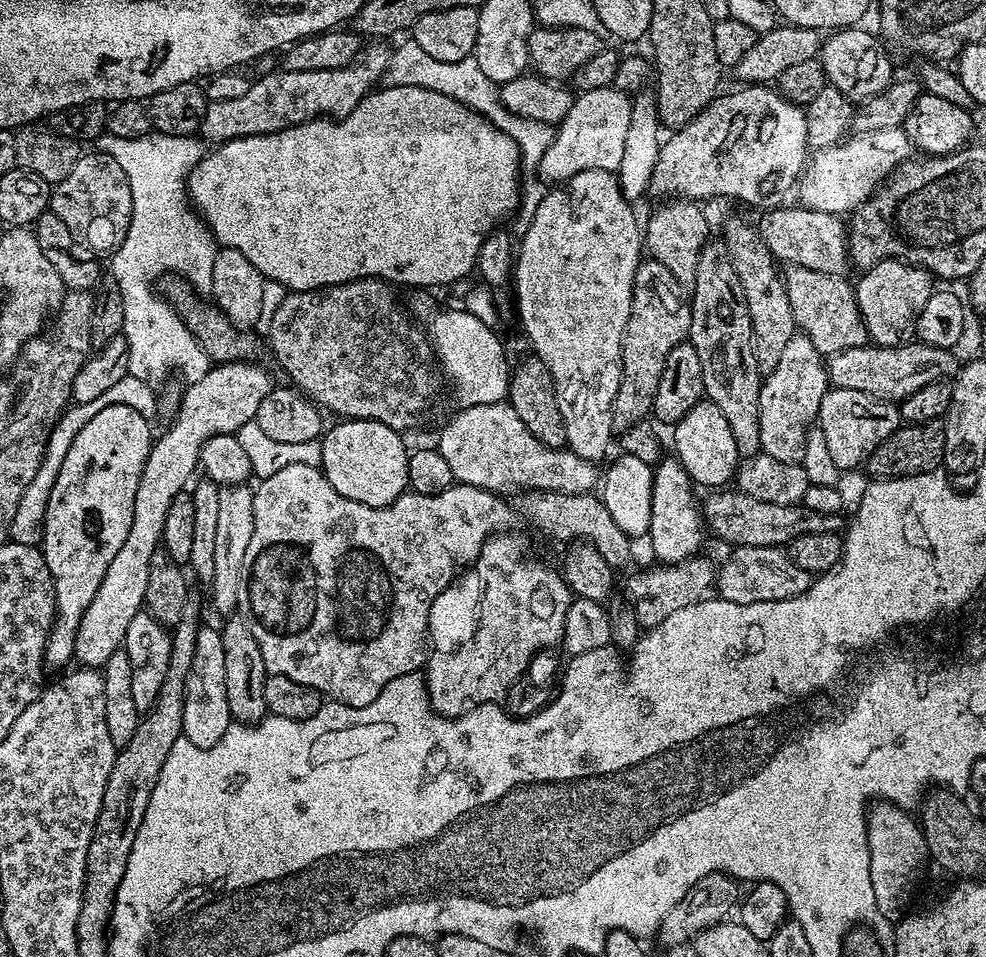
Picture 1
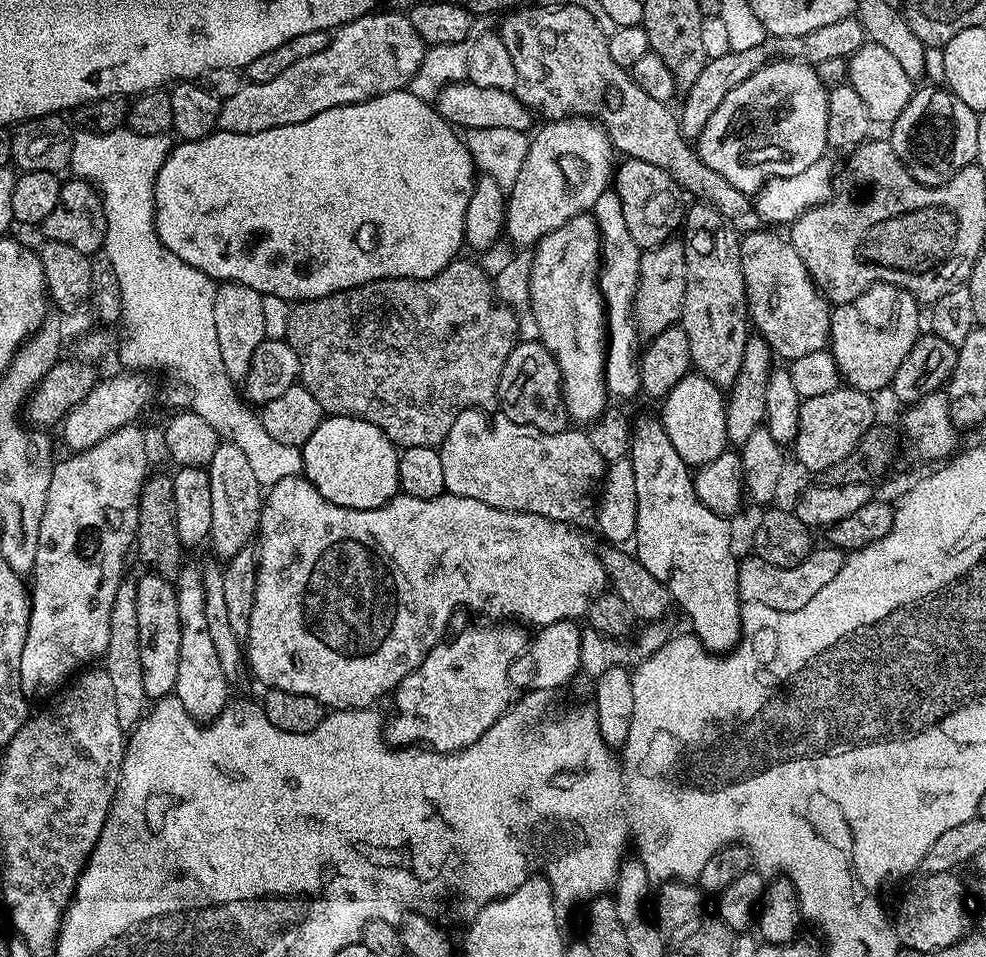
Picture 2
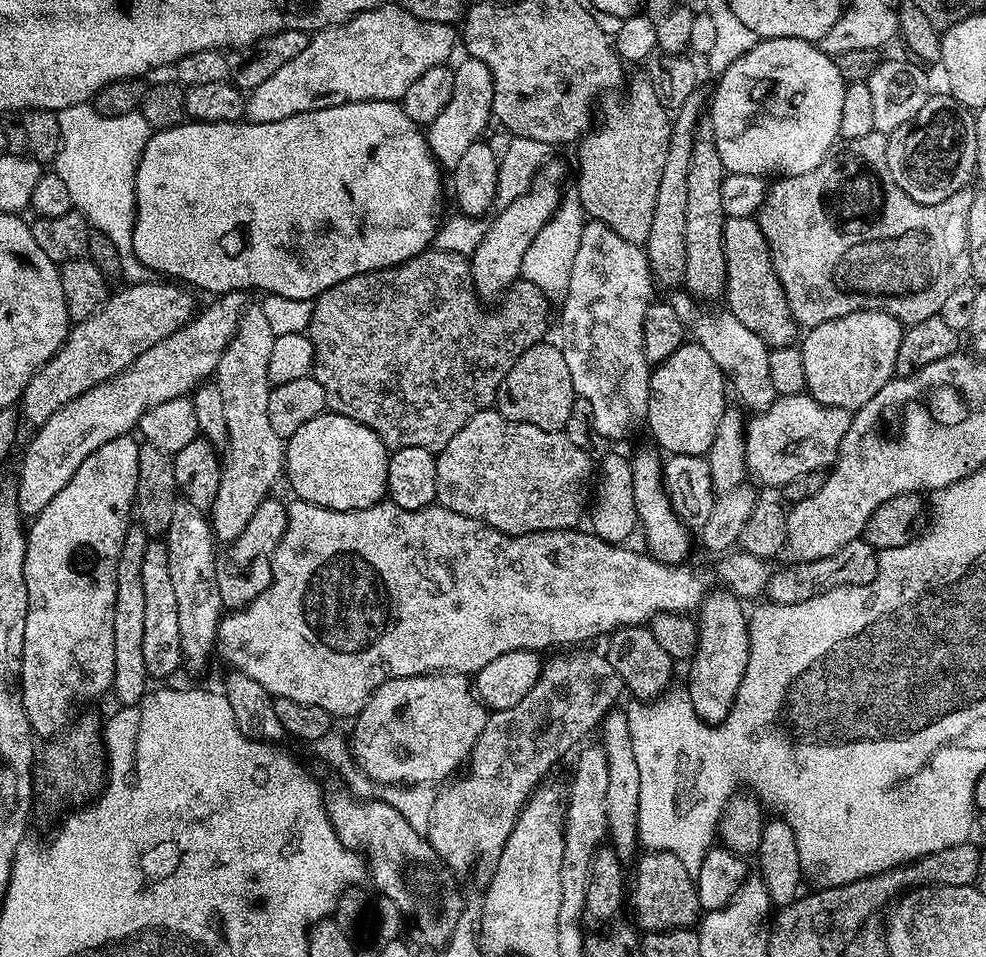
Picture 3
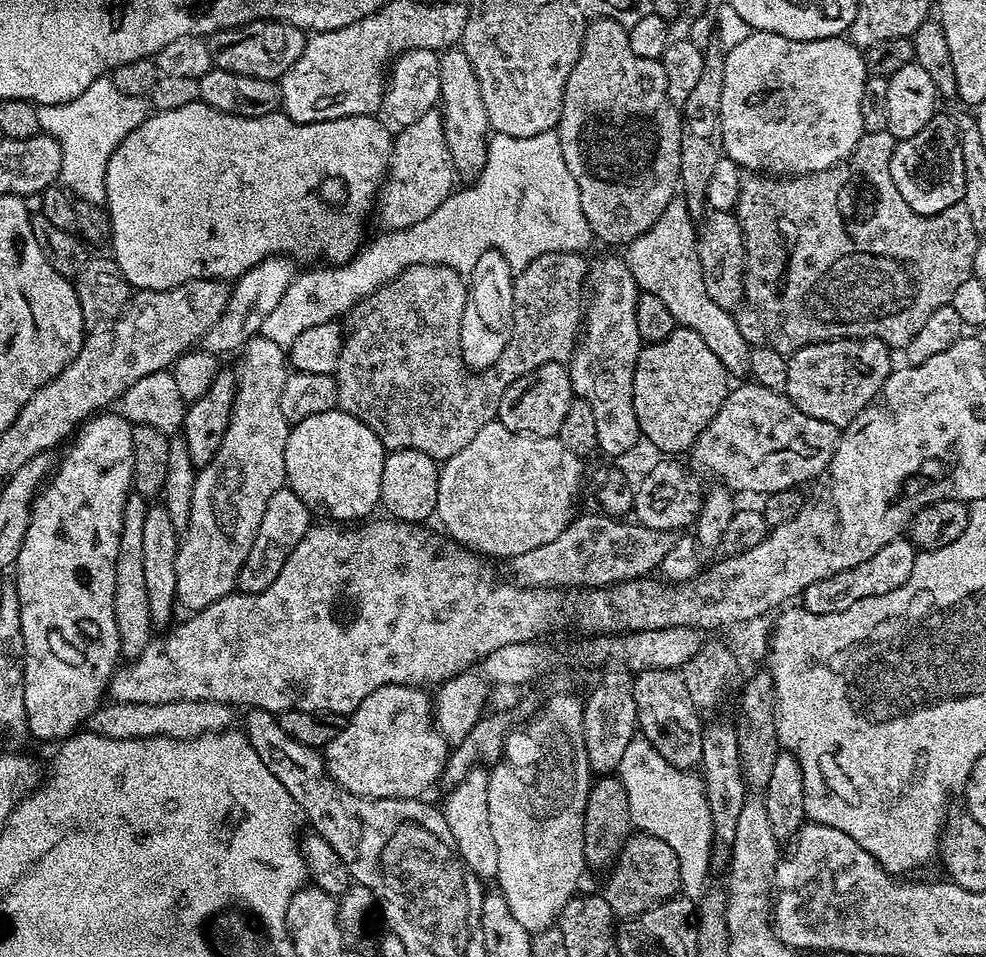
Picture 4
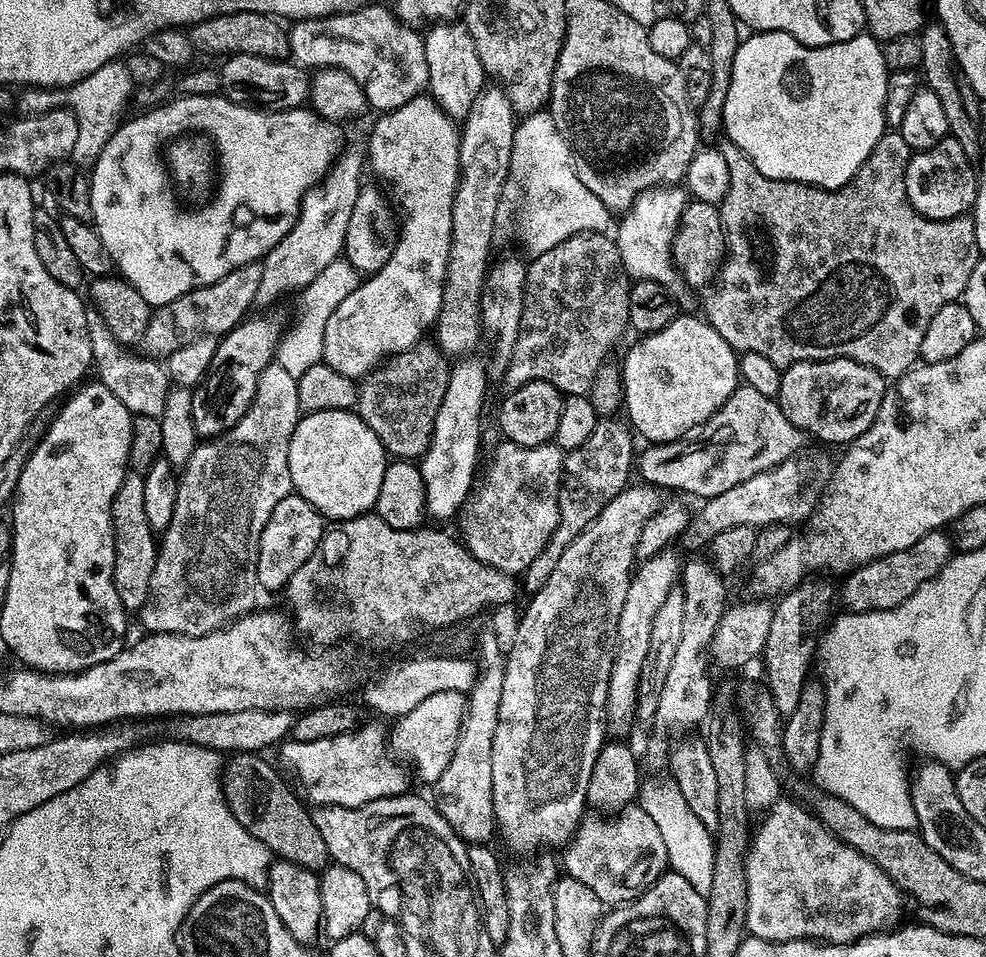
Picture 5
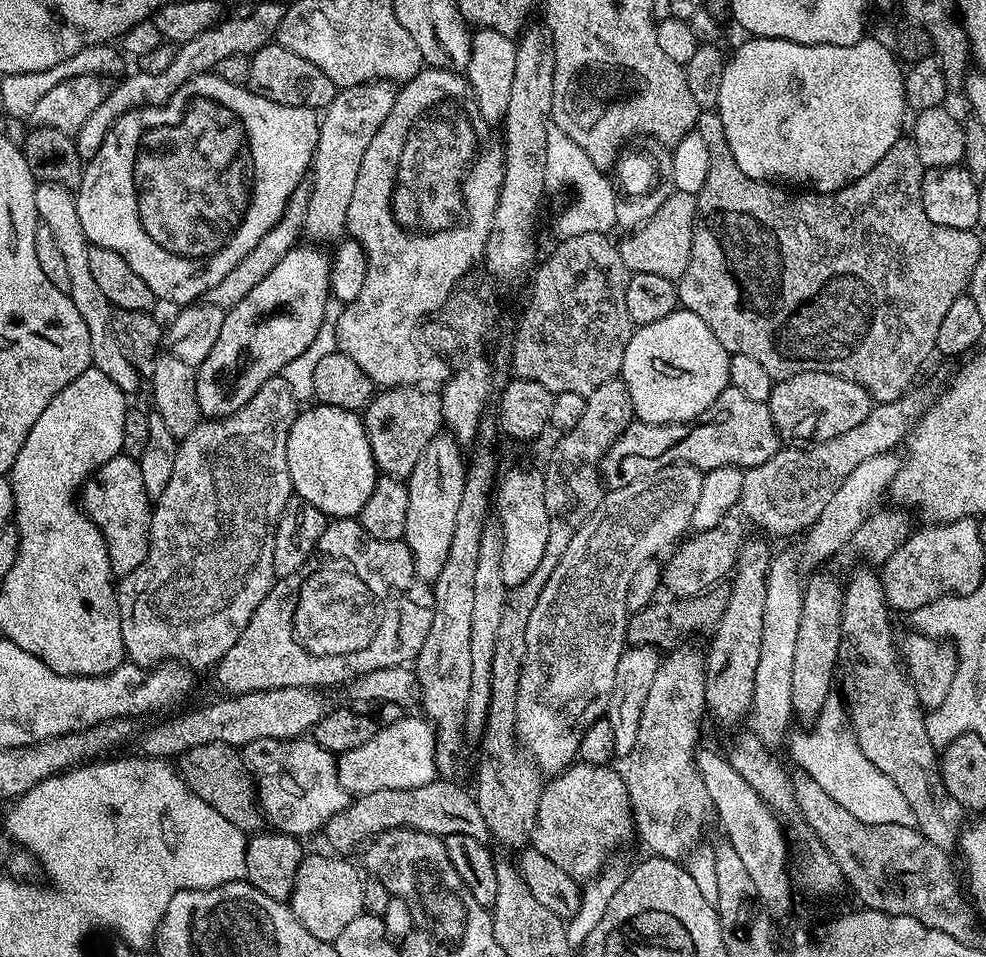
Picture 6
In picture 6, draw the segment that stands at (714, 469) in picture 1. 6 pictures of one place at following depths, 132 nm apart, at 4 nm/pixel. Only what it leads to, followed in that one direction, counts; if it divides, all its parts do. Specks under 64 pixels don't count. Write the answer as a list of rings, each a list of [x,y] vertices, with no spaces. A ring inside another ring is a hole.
[[[677,310],[666,314],[666,318],[659,322],[639,325],[626,346],[626,354],[622,354],[619,374],[626,390],[630,390],[633,417],[641,424],[677,424],[697,420],[702,413],[710,410],[710,406],[714,406],[718,394],[730,387],[729,355],[722,342],[714,338],[714,330],[710,330],[710,326],[706,326],[706,322],[693,312]]]

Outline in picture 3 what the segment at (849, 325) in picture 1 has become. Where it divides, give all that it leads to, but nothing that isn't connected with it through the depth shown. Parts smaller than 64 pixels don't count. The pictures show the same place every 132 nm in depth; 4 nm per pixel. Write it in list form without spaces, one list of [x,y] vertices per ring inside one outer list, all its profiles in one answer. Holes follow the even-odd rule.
[[[751,216],[746,218],[727,217],[722,230],[722,246],[726,250],[726,282],[724,283],[723,299],[728,300],[727,310],[732,312],[734,318],[738,318],[738,321],[742,322],[747,329],[762,338],[769,349],[789,347],[795,341],[792,339],[795,338],[796,332],[798,336],[798,325],[792,316],[788,299],[772,265],[772,252],[768,249],[768,243],[759,223]]]

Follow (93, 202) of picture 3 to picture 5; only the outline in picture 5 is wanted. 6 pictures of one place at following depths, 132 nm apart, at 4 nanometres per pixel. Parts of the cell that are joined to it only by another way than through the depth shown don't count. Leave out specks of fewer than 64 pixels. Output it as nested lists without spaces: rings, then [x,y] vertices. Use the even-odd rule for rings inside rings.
[[[111,60],[106,66],[98,66],[94,74],[82,78],[77,84],[72,84],[65,89],[25,87],[19,93],[15,111],[21,117],[25,117],[46,114],[55,108],[69,108],[78,118],[78,138],[81,145],[96,144],[97,149],[102,149],[120,127],[122,117],[125,115],[124,107],[127,106],[132,91],[134,91],[134,85],[127,63]]]

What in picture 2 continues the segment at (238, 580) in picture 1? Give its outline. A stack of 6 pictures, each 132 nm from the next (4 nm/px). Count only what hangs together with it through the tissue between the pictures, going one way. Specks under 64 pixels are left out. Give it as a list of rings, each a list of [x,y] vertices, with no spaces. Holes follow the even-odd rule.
[[[221,442],[217,445],[206,467],[210,478],[212,503],[210,545],[212,544],[213,550],[217,552],[215,555],[226,562],[234,558],[238,550],[249,547],[257,535],[262,507],[262,485],[258,482],[258,478],[254,478],[254,469],[250,467],[246,454],[242,454],[242,450],[238,450],[236,444]]]

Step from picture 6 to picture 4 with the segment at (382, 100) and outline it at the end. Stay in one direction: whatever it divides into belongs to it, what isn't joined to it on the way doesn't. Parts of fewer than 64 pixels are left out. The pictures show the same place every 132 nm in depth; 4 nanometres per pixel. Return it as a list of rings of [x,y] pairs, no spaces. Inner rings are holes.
[[[285,255],[271,256],[258,262],[258,266],[246,270],[246,274],[238,277],[231,285],[232,293],[222,318],[218,318],[218,322],[214,322],[214,326],[210,326],[210,330],[206,330],[202,341],[203,351],[213,354],[221,354],[220,352],[236,354],[249,340],[261,335],[266,318],[278,306],[282,294],[286,294],[286,286],[290,286],[290,282],[295,280],[298,275],[298,268],[295,266],[297,267]]]

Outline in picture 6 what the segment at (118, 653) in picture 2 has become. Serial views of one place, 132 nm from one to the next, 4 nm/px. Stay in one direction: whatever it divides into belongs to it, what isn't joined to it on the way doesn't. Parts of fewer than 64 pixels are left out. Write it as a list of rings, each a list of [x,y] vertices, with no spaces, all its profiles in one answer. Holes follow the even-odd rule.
[[[123,454],[110,458],[110,462],[103,464],[85,480],[78,500],[106,542],[106,554],[110,558],[113,577],[125,576],[130,574],[130,570],[142,566],[142,558],[146,558],[148,553],[154,504],[148,499],[146,486],[142,483],[139,459]]]

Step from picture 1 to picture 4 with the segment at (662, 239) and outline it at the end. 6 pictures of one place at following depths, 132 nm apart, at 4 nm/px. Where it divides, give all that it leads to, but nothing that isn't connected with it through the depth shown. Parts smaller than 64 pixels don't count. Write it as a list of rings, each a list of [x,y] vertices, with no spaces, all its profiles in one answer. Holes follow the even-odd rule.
[[[596,18],[585,27],[582,38],[582,50],[566,78],[566,90],[562,98],[562,114],[558,125],[562,158],[566,158],[566,166],[570,166],[570,174],[574,174],[574,182],[578,182],[578,194],[582,198],[582,214],[586,214],[586,222],[590,222],[590,230],[597,241],[604,244],[632,244],[640,235],[650,230],[661,218],[667,204],[677,195],[680,182],[680,163],[682,162],[682,122],[680,108],[670,102],[666,90],[666,70],[660,60],[642,58],[630,50],[628,29],[619,24],[615,18]]]

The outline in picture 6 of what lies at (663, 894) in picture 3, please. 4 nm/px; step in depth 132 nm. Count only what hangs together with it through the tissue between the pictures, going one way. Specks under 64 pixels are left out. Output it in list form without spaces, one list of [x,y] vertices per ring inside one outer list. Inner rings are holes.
[[[573,762],[572,765],[557,776],[551,777],[543,785],[538,802],[536,825],[530,837],[531,847],[538,849],[550,862],[555,862],[566,870],[578,882],[585,882],[600,873],[609,861],[610,854],[615,853],[620,840],[633,839],[634,825],[632,807],[626,790],[626,782],[619,771],[608,764],[585,764]]]

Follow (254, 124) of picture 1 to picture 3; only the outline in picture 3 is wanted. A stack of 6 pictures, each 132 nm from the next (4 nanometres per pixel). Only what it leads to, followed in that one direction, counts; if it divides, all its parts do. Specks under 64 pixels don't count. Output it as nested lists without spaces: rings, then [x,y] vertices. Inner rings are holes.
[[[381,3],[379,8],[351,16],[345,24],[321,28],[298,58],[286,62],[262,86],[247,93],[244,115],[251,123],[261,124],[350,102],[403,101],[415,79],[422,78],[426,70],[449,63],[456,44],[458,48],[458,32],[453,25],[422,22],[399,3]]]

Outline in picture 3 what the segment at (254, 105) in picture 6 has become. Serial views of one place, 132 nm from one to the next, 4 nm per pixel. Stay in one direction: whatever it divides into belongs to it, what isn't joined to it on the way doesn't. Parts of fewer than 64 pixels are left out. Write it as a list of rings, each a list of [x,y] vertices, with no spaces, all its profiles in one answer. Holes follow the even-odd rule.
[[[363,100],[363,101],[362,101],[362,102],[350,102],[350,103],[349,103],[349,104],[343,104],[343,105],[342,105],[342,106],[330,106],[330,107],[329,107],[329,108],[327,108],[327,109],[326,109],[326,110],[314,110],[314,111],[313,111],[313,112],[307,112],[307,113],[306,113],[306,114],[298,114],[298,115],[297,115],[297,116],[291,116],[291,117],[290,117],[290,118],[282,118],[282,122],[262,122],[262,123],[261,123],[261,124],[253,124],[253,123],[251,123],[251,122],[210,122],[210,123],[209,123],[209,124],[201,124],[201,123],[199,123],[199,122],[185,122],[185,123],[182,123],[182,124],[179,124],[179,125],[178,125],[178,126],[174,126],[174,127],[173,127],[173,128],[170,128],[170,129],[162,129],[162,130],[160,130],[160,131],[153,131],[153,134],[152,134],[152,137],[151,137],[151,138],[150,138],[150,139],[148,139],[148,141],[147,141],[147,142],[146,142],[146,146],[145,146],[145,147],[144,147],[144,149],[143,149],[143,150],[142,150],[142,158],[141,158],[141,159],[140,159],[140,161],[139,161],[139,162],[138,162],[138,170],[137,170],[137,171],[136,171],[136,221],[135,221],[135,222],[134,222],[134,230],[133,230],[133,231],[132,231],[132,255],[134,255],[134,256],[136,256],[136,257],[137,257],[137,258],[138,258],[138,262],[142,262],[142,263],[143,263],[143,264],[144,264],[144,266],[145,266],[145,269],[147,269],[147,271],[148,271],[148,272],[149,272],[149,273],[152,273],[152,272],[161,272],[161,274],[162,274],[162,275],[164,275],[164,276],[161,276],[161,277],[164,277],[164,278],[171,278],[171,279],[172,279],[172,280],[173,280],[173,281],[176,281],[176,282],[179,282],[179,283],[180,283],[180,284],[181,284],[181,285],[184,285],[184,286],[191,286],[191,287],[192,287],[192,288],[193,288],[193,289],[196,289],[196,288],[201,288],[201,290],[202,290],[202,291],[204,291],[204,292],[216,292],[216,293],[212,293],[212,294],[223,294],[223,293],[226,293],[226,292],[238,292],[238,291],[241,291],[241,290],[248,290],[248,287],[252,287],[252,288],[257,288],[257,290],[258,290],[258,291],[260,291],[260,294],[267,294],[267,295],[270,295],[270,296],[281,296],[281,297],[282,297],[282,298],[298,298],[298,299],[299,299],[299,300],[311,300],[311,301],[315,301],[315,299],[316,299],[316,297],[317,297],[317,296],[321,296],[321,295],[322,295],[322,293],[323,293],[323,292],[325,292],[325,291],[326,291],[326,290],[330,290],[330,286],[338,286],[338,282],[346,282],[346,278],[354,278],[354,277],[355,277],[355,276],[357,276],[357,275],[358,275],[358,274],[366,274],[366,273],[367,273],[367,272],[376,272],[376,271],[378,271],[378,269],[379,269],[379,268],[393,268],[393,267],[394,267],[394,266],[398,266],[398,265],[399,265],[399,264],[405,264],[405,262],[406,262],[406,261],[408,261],[408,260],[409,260],[409,259],[410,259],[410,258],[414,258],[414,257],[415,257],[415,256],[417,256],[417,255],[418,255],[418,254],[422,254],[422,253],[423,253],[423,252],[426,252],[426,251],[429,251],[429,249],[431,249],[431,248],[432,248],[432,247],[433,247],[433,244],[434,244],[434,241],[435,241],[435,239],[436,239],[436,233],[437,233],[437,231],[438,231],[438,229],[439,229],[439,227],[440,227],[440,225],[441,225],[441,223],[442,223],[442,215],[441,215],[441,216],[440,216],[440,207],[442,207],[442,206],[443,206],[443,204],[444,204],[444,188],[445,188],[445,192],[446,192],[446,184],[445,184],[445,181],[444,181],[444,184],[443,184],[443,182],[442,182],[442,181],[440,181],[440,175],[442,175],[442,169],[441,169],[441,167],[440,167],[440,165],[439,165],[439,164],[437,164],[437,162],[436,162],[436,160],[435,160],[435,158],[434,158],[434,157],[433,157],[433,156],[432,156],[432,153],[431,153],[431,151],[430,151],[430,149],[429,149],[429,146],[428,146],[428,138],[427,138],[427,135],[425,135],[425,133],[424,133],[424,132],[423,132],[423,131],[422,131],[422,128],[421,128],[421,125],[419,125],[419,124],[416,124],[416,123],[415,123],[415,122],[414,122],[414,121],[413,121],[413,120],[411,120],[411,119],[410,119],[410,118],[406,118],[406,114],[405,114],[405,113],[404,113],[404,110],[403,110],[403,107],[401,107],[401,105],[400,105],[400,104],[399,104],[399,103],[397,103],[397,101],[394,101],[394,100]]]

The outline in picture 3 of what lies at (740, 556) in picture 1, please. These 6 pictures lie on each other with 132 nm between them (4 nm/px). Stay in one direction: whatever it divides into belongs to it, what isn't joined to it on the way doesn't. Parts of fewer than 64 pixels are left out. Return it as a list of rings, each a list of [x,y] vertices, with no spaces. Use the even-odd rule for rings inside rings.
[[[861,538],[842,546],[842,550],[838,550],[838,554],[830,554],[830,558],[818,558],[814,562],[801,564],[789,563],[784,567],[788,568],[781,572],[773,571],[768,579],[767,599],[774,604],[797,604],[842,586],[869,584],[874,580],[874,574],[878,574],[878,553]]]

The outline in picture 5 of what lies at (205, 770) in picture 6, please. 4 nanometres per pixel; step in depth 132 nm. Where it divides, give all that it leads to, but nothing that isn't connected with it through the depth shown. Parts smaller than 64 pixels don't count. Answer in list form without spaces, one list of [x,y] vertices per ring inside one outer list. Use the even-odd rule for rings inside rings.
[[[237,752],[225,761],[221,788],[224,789],[228,808],[239,824],[258,838],[275,857],[292,861],[315,872],[321,871],[328,866],[330,854],[318,826],[314,825],[312,812],[264,758],[259,753]]]

